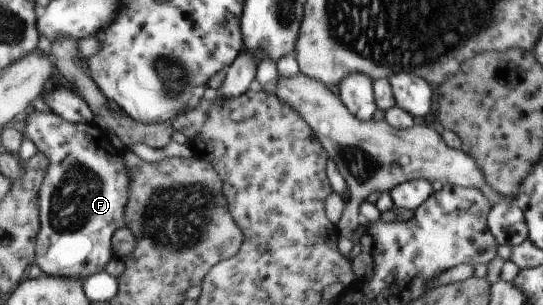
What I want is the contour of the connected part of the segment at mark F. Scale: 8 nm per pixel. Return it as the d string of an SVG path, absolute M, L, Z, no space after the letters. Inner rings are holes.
M31 109L25 114L24 118L26 120L25 130L23 132L24 137L30 139L37 146L38 151L44 152L49 159L45 181L41 185L41 190L39 191L39 208L42 214L42 231L37 237L37 262L41 265L44 273L53 276L86 279L86 277L104 272L106 265L108 265L108 261L110 261L112 257L116 257L113 246L113 235L119 227L125 227L127 225L125 209L129 202L129 193L131 192L133 179L131 178L129 167L125 162L124 155L126 155L126 151L114 147L114 145L110 143L110 137L108 137L109 133L107 130L94 121L91 123L72 123L66 121L66 119L61 115L58 115L56 112L51 111L45 113Z

